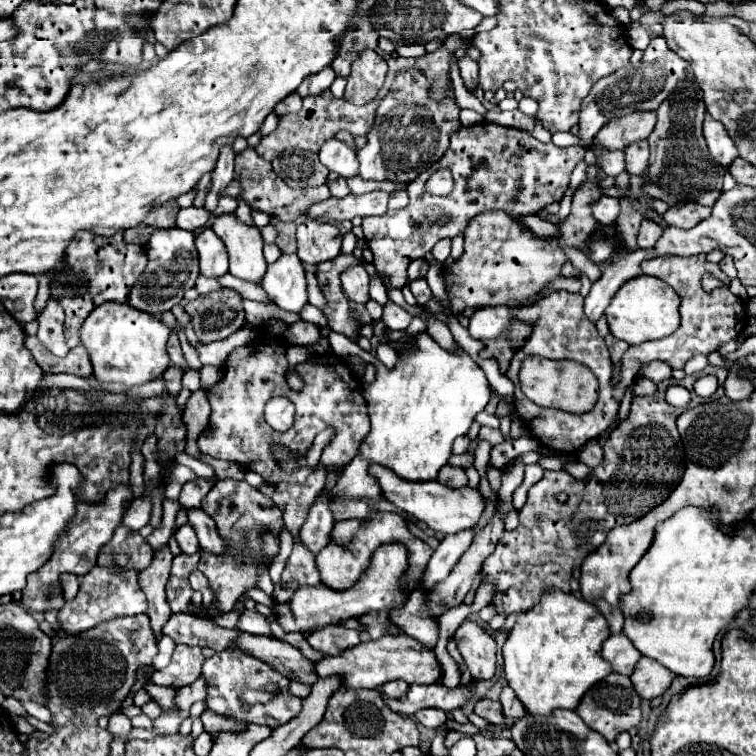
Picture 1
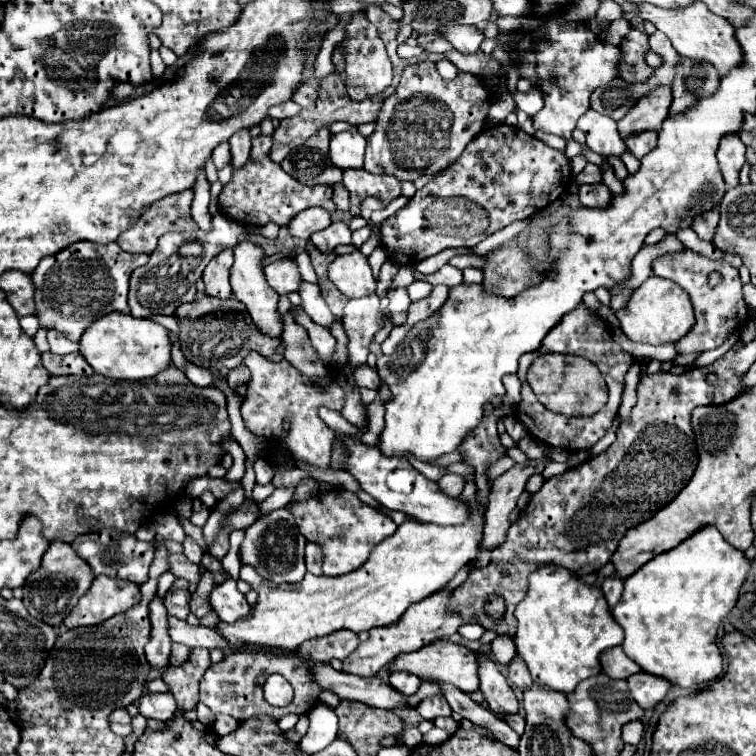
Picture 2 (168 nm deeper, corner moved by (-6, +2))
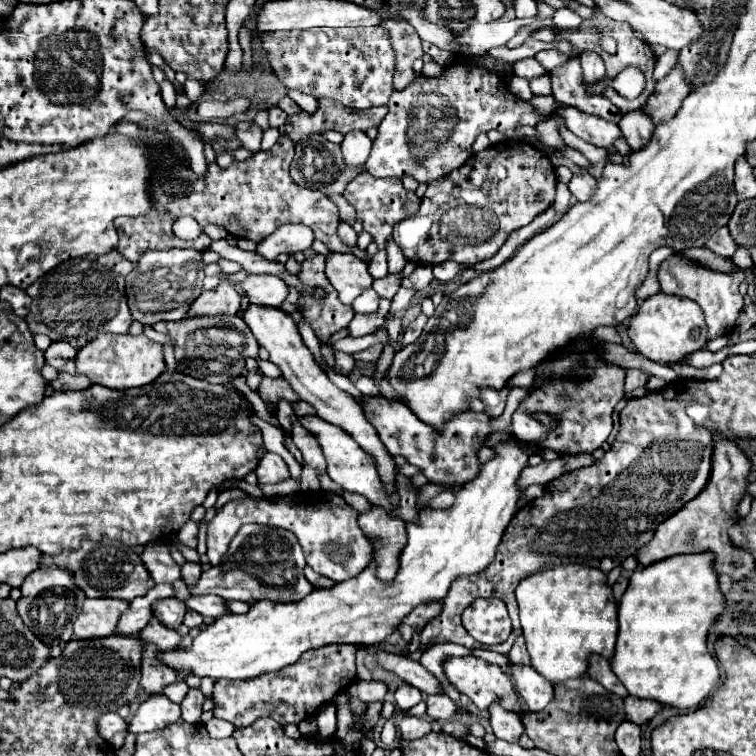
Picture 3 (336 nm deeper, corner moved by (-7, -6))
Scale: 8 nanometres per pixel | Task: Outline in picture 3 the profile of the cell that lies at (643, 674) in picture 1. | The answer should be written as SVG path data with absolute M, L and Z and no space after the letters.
M628 695L626 701L624 701L624 709L626 709L626 719L628 721L644 725L662 709L662 705L652 701L652 699L638 699L638 697Z

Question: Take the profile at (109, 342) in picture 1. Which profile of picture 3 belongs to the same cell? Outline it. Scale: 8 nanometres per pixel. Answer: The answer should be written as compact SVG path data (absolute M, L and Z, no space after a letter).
M98 335L76 355L76 373L82 373L92 383L106 385L110 389L144 387L152 383L164 369L166 363L162 345L150 341L146 335Z

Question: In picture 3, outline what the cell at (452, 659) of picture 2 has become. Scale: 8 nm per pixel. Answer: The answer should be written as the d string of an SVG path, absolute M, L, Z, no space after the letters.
M468 655L468 657L448 657L442 663L442 667L444 667L446 679L458 689L458 693L466 695L478 709L488 709L490 703L500 697L504 707L508 707L512 711L522 711L522 705L516 699L516 691L514 691L512 681L508 679L508 675L498 665L490 665L490 663L486 663L474 655Z

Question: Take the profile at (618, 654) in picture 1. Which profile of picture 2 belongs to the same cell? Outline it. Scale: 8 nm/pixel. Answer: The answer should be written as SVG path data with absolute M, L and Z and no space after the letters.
M613 647L613 649L607 649L601 653L599 657L599 663L601 663L601 669L603 673L607 673L611 679L627 679L635 673L639 673L639 665L635 661L631 661L621 647Z

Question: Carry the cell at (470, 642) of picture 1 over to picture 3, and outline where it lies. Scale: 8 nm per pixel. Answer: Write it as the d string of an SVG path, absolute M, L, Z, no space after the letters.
M500 701L490 705L490 725L492 731L498 739L504 739L508 743L518 743L520 735L524 733L524 725L522 725L522 713L516 711L508 711L500 705Z

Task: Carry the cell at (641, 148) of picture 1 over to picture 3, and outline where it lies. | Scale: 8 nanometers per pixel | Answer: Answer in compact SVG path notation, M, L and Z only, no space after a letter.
M642 109L626 113L624 119L618 123L618 127L622 129L624 139L628 141L632 151L640 151L654 135L654 123L642 113Z

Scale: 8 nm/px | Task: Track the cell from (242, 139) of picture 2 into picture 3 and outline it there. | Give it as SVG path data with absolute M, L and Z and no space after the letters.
M242 121L242 123L236 123L236 137L240 139L242 147L248 149L250 153L260 151L262 129L260 129L254 121Z

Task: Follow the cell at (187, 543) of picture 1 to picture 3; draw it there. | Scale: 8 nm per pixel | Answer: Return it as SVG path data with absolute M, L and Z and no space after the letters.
M186 561L186 563L182 565L182 579L184 579L188 585L196 583L196 581L200 579L200 573L202 573L200 563L190 563L190 561Z

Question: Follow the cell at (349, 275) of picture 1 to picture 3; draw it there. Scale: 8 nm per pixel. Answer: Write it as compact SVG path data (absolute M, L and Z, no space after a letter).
M332 253L326 259L326 277L344 305L352 305L352 301L364 289L370 289L374 281L372 275L368 275L366 261L352 253Z

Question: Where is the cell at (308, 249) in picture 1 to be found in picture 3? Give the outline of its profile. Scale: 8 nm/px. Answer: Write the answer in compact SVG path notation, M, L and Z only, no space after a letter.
M340 223L340 225L338 225L338 237L340 237L340 241L346 243L348 247L354 247L358 235L354 233L354 229L352 229L348 223Z

